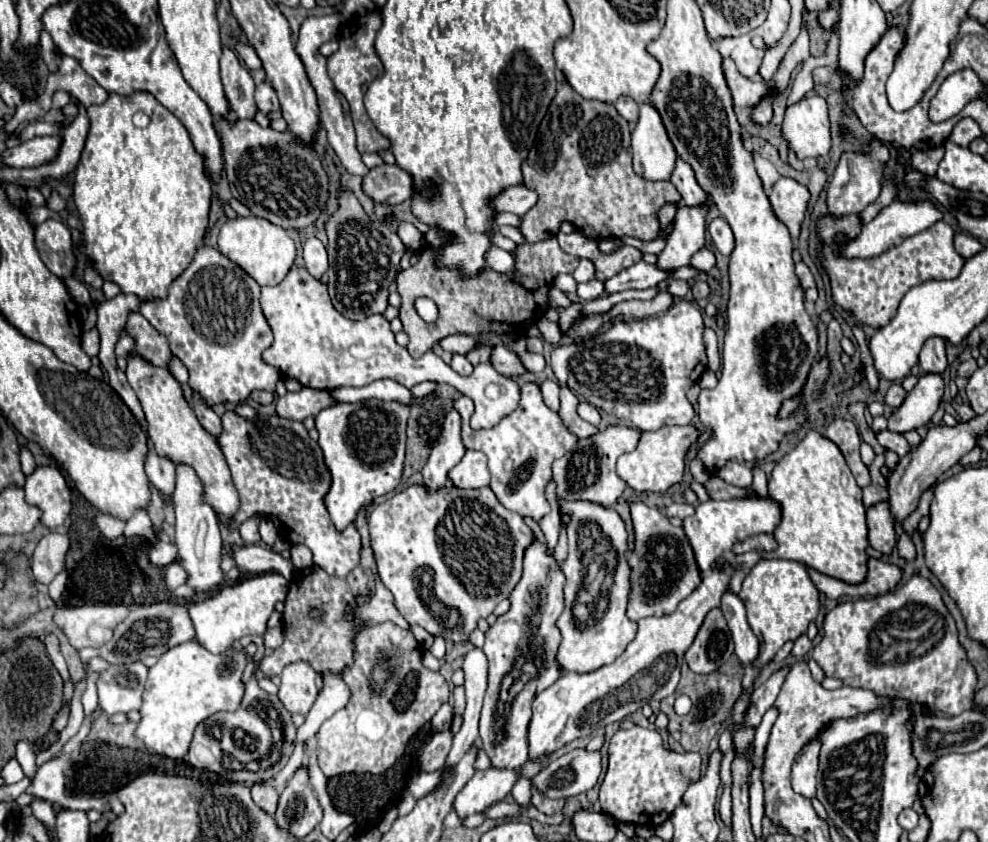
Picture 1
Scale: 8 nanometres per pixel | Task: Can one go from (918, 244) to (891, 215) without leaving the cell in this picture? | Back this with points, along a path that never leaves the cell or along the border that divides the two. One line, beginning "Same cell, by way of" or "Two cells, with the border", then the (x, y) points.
Two cells, with the border (857, 259), (864, 259), (868, 256), (873, 258), (881, 255), (887, 249), (905, 242), (907, 237), (912, 237), (928, 229), (937, 221), (942, 220)

